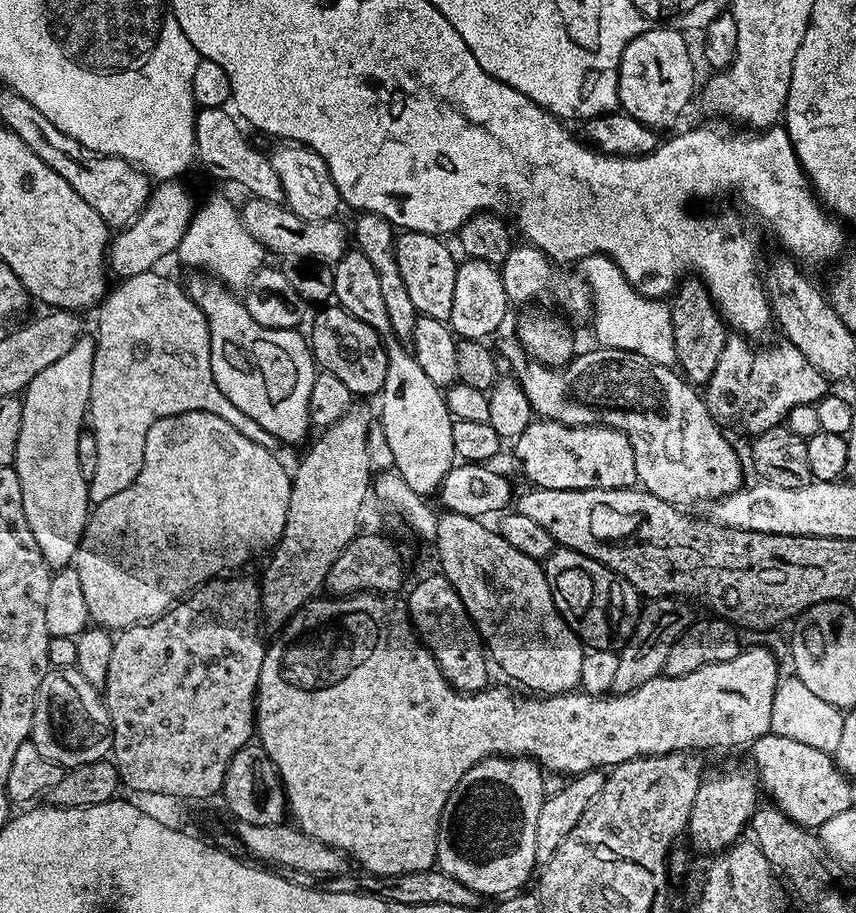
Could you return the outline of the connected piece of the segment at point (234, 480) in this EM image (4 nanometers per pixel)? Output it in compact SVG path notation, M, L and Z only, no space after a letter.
M190 410L186 414L174 414L170 418L158 418L150 430L146 430L146 450L142 458L142 470L126 490L114 494L114 498L106 498L106 502L95 505L91 509L88 525L80 539L76 551L74 567L79 581L82 582L83 597L86 598L88 615L93 625L109 630L123 630L133 628L149 620L155 620L163 612L168 611L173 604L184 599L185 596L196 591L201 584L217 579L229 570L236 570L239 564L247 562L251 556L259 552L267 553L275 548L282 538L282 530L286 526L286 512L290 510L290 490L292 489L292 476L280 465L279 455L266 450L266 446L258 446L258 442L250 442L246 434L238 434L230 422L223 421L216 414L206 414L202 410Z

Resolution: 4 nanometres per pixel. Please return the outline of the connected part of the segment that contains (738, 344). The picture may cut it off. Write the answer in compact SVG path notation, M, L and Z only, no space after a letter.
M732 334L727 337L719 355L718 366L711 374L702 395L704 405L710 410L716 423L728 428L741 428L744 432L759 434L777 427L787 417L794 406L803 404L816 404L828 392L830 381L818 369L810 364L793 344L779 342L772 344L769 348L752 348L753 341L740 334Z

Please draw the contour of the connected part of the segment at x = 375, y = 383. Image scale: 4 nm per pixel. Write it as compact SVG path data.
M324 306L317 312L320 313L318 313L316 317L314 317L315 315L311 317L311 320L313 319L312 334L310 333L310 345L315 363L319 365L323 371L336 375L340 381L350 389L353 397L375 397L384 389L384 383L386 382L386 366L388 365L382 337L376 333L374 326L366 326L366 322L362 322L360 316L350 314L342 307Z

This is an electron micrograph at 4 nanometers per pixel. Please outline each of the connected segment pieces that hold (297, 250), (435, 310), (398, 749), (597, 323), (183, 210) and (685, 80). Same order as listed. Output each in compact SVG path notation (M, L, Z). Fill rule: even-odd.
M253 198L246 200L242 204L244 225L246 230L250 230L252 237L264 247L265 253L272 255L273 252L277 258L293 256L318 260L332 266L350 251L350 228L340 218L310 222L306 218L298 218L298 214L294 214L283 203L275 204Z
M401 231L396 238L396 261L402 270L406 290L410 290L410 302L414 302L417 313L447 322L454 306L457 263L450 256L445 241L430 232Z
M375 590L357 592L355 594L340 594L335 598L328 598L332 600L320 599L321 598L313 598L298 609L298 611L296 611L288 620L287 624L283 625L283 627L277 631L280 633L277 634L276 641L274 641L273 644L271 641L271 643L265 647L264 657L262 658L262 674L258 674L258 686L256 687L256 719L254 721L254 736L258 743L266 750L270 762L274 762L274 766L280 775L280 780L284 783L284 796L288 799L288 812L290 813L291 819L294 821L295 827L301 828L310 838L318 838L318 842L326 842L326 846L336 848L340 852L343 852L349 861L357 860L357 862L364 867L363 871L369 876L414 874L415 872L424 872L427 868L433 867L433 865L436 864L438 826L440 825L440 819L442 818L442 810L446 806L446 798L450 798L454 786L458 786L458 782L462 782L462 774L466 774L466 770L470 770L470 766L482 762L487 756L527 756L528 759L535 760L537 764L547 769L549 773L551 773L550 771L565 772L565 777L571 778L573 776L581 776L584 772L595 772L597 770L607 769L609 766L615 766L622 762L626 762L627 760L632 760L636 756L661 756L667 752L691 752L693 750L701 750L700 748L736 748L739 744L750 746L758 738L769 735L772 730L772 703L774 702L774 694L776 693L778 675L776 676L776 656L768 648L745 647L730 662L714 662L710 666L702 666L702 670L694 670L694 674L682 674L681 676L665 676L661 674L651 678L650 681L643 683L642 686L638 686L637 689L630 693L591 696L588 692L577 690L574 692L563 692L557 696L545 696L543 694L520 694L524 696L515 696L510 689L495 688L495 686L483 688L480 692L457 692L455 686L452 685L452 683L450 683L450 681L448 681L448 679L442 674L442 670L438 670L438 662L434 662L430 650L423 642L421 642L419 636L417 636L416 627L412 625L412 619L408 617L408 605L403 599L397 598L392 594L381 594Z
M587 256L579 261L578 272L588 285L592 301L592 328L596 331L595 343L601 348L630 350L672 368L676 364L674 331L671 326L671 310L663 299L644 296L634 290L622 274L622 270L609 256Z
M173 178L171 180L159 181L151 189L148 204L138 214L138 218L128 228L119 229L111 237L108 246L108 258L106 261L106 267L113 277L116 278L127 278L134 274L146 274L147 272L153 271L160 263L167 258L168 255L175 253L179 249L182 238L186 234L186 230L190 226L193 216L198 211L197 201L192 201L190 193L184 189L185 181L180 178Z
M648 26L638 38L634 38L622 50L620 59L620 73L618 74L618 98L620 108L624 115L638 118L638 122L647 124L648 127L657 130L665 130L688 108L692 100L692 91L697 91L696 68L692 65L692 52L684 41L685 33L672 28L660 28L664 26Z

